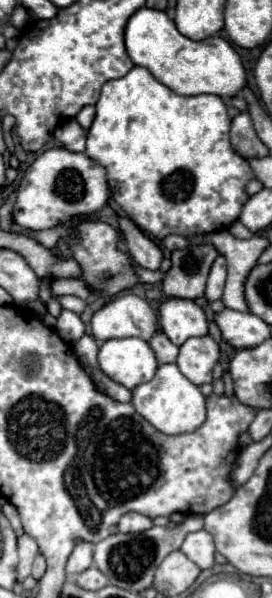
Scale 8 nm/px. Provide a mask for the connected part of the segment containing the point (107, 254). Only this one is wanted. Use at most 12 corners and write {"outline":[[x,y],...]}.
{"outline":[[84,220],[80,242],[54,250],[74,256],[82,280],[112,298],[138,282],[120,234]]}

